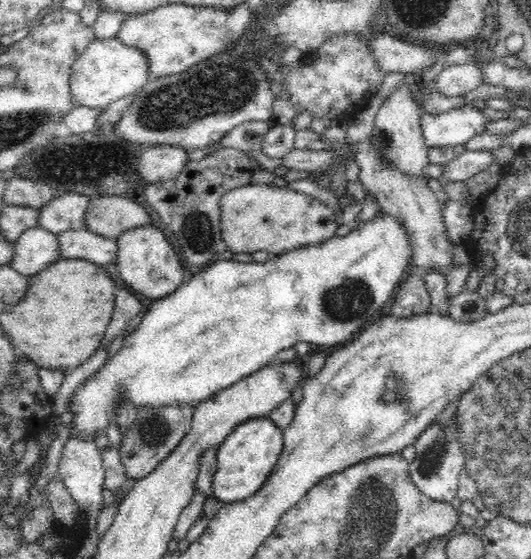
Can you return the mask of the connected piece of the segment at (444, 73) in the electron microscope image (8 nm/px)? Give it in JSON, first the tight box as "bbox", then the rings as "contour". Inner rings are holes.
{"bbox":[433,64,483,95],"contour":[[[454,64],[443,67],[433,81],[433,89],[440,95],[466,95],[483,83],[483,70],[479,64]]]}

